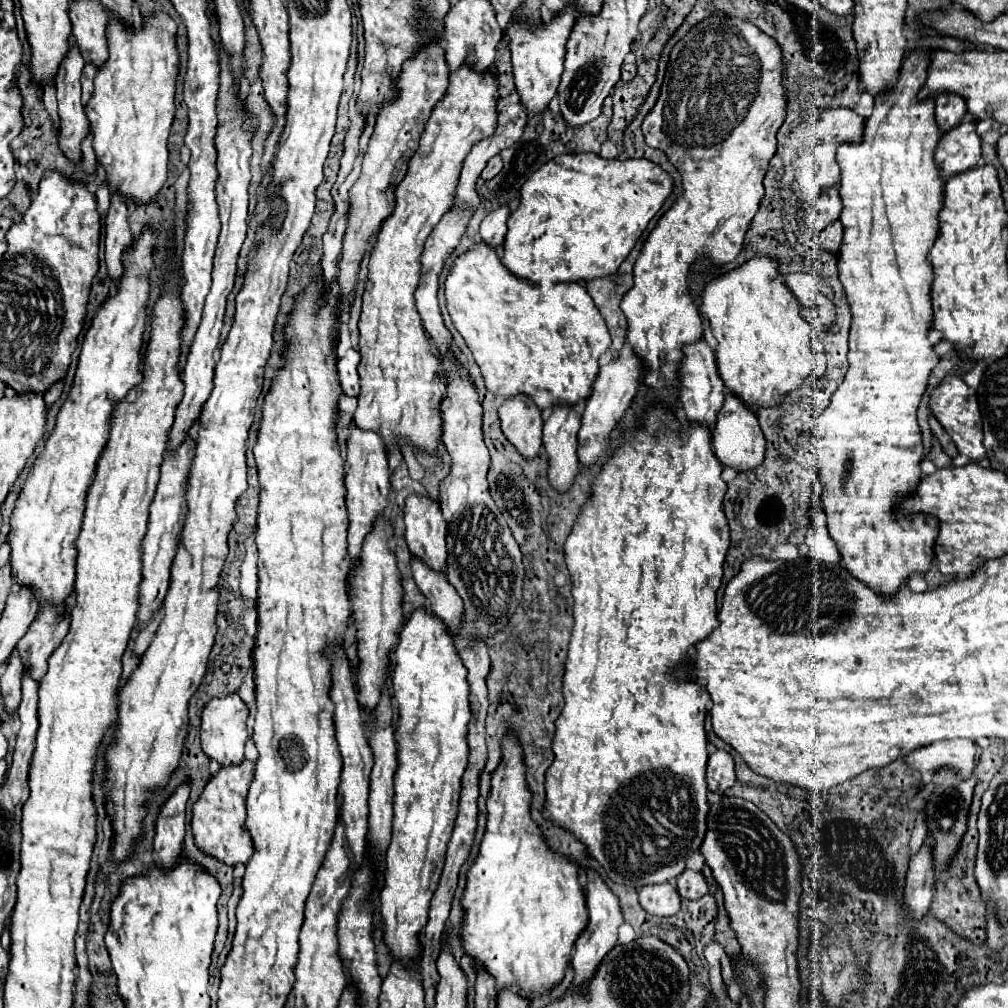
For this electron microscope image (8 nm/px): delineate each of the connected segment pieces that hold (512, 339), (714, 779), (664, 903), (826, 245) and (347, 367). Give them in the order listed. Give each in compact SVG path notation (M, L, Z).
M481 241L453 261L445 279L445 297L453 325L471 349L485 377L487 389L505 399L499 407L505 437L521 451L523 457L535 457L539 453L543 433L541 409L553 407L555 401L577 405L579 399L591 395L591 383L599 373L599 357L611 347L605 319L601 319L601 313L581 283L555 283L549 289L541 289L537 283L511 275L511 271L501 263L499 247L485 247Z
M715 749L707 763L707 785L709 791L725 793L735 783L735 761L729 751Z
M671 883L645 885L639 889L639 903L651 915L669 917L679 911L681 897L677 895L677 889Z
M837 221L837 223L831 223L829 227L825 227L825 231L821 231L817 239L825 251L831 251L833 255L837 255L839 245L841 245L841 237L843 237L843 227Z
M349 349L337 363L337 373L339 373L339 381L341 387L345 391L345 395L359 395L359 367L361 355L357 349Z

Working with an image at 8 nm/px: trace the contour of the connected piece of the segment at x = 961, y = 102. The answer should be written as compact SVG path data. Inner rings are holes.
M941 93L935 97L935 115L937 115L937 123L939 129L945 133L951 127L959 125L961 119L967 113L967 103L965 99L961 99L957 93Z

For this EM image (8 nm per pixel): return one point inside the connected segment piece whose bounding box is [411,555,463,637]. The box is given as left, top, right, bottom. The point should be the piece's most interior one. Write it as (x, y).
(444, 602)

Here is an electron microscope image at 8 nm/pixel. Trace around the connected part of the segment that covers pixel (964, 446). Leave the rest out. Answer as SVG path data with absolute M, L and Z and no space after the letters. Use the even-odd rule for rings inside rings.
M947 377L943 383L937 385L937 389L931 393L931 403L929 409L933 411L933 415L937 417L937 421L943 425L943 429L951 435L951 439L955 441L955 447L961 455L965 455L969 461L977 463L983 459L981 451L985 451L983 445L983 424L981 413L979 413L979 405L977 405L977 397L975 391L965 385L963 379L959 377Z

